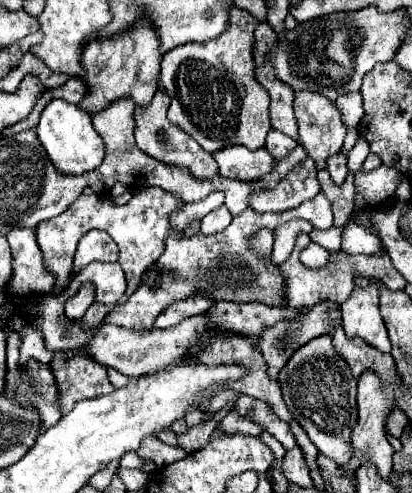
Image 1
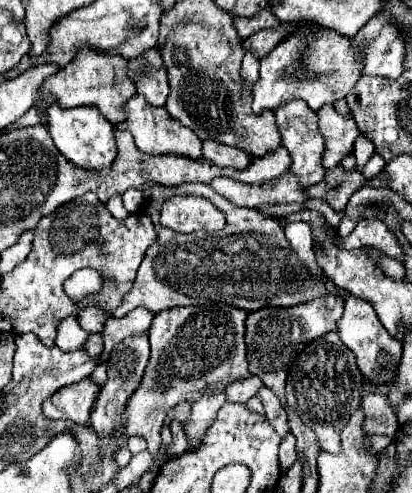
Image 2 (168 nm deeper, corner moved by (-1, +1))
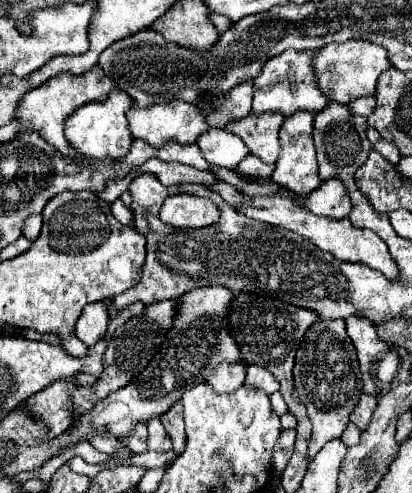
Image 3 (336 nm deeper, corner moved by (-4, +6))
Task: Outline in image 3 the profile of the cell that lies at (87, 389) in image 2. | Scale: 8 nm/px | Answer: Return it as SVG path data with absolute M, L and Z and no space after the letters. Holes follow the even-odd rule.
M72 380L52 382L46 390L26 400L26 408L42 422L48 430L48 438L56 438L66 432L72 424L72 402L70 392L76 388Z

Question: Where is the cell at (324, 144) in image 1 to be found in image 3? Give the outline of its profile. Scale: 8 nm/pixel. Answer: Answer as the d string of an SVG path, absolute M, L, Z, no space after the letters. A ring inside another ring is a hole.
M294 112L292 116L288 116L280 128L280 156L278 162L274 164L274 172L272 172L272 180L278 182L280 186L292 190L294 194L306 196L310 192L314 192L322 180L318 178L318 162L316 162L316 150L314 150L314 142L312 142L312 122L314 116L310 112Z

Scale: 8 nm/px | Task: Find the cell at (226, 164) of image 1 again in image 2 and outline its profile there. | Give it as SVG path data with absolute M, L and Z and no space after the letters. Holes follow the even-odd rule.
M205 141L203 143L203 157L215 163L217 167L231 167L231 169L245 169L251 165L251 155L237 147L221 145L215 141Z

